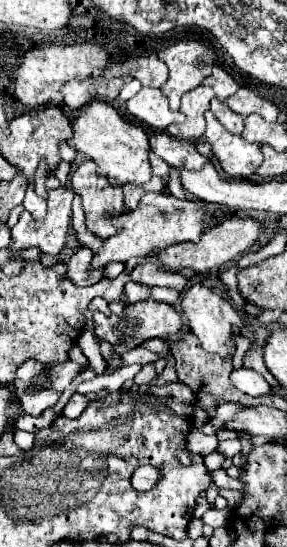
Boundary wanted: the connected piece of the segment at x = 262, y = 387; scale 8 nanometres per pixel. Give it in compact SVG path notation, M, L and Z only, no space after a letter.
M251 368L233 370L231 372L231 384L249 396L265 396L271 392L271 386L267 384L267 380Z

